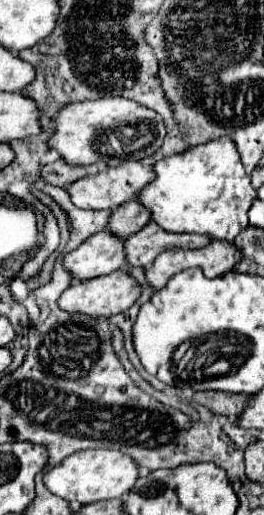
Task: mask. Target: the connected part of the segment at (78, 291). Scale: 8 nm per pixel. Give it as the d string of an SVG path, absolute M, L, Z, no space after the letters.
M116 270L100 278L78 280L68 290L64 290L64 294L58 300L58 306L66 312L80 312L94 318L108 318L118 312L126 312L140 298L140 294L142 294L142 286L138 284L138 280L124 270Z

